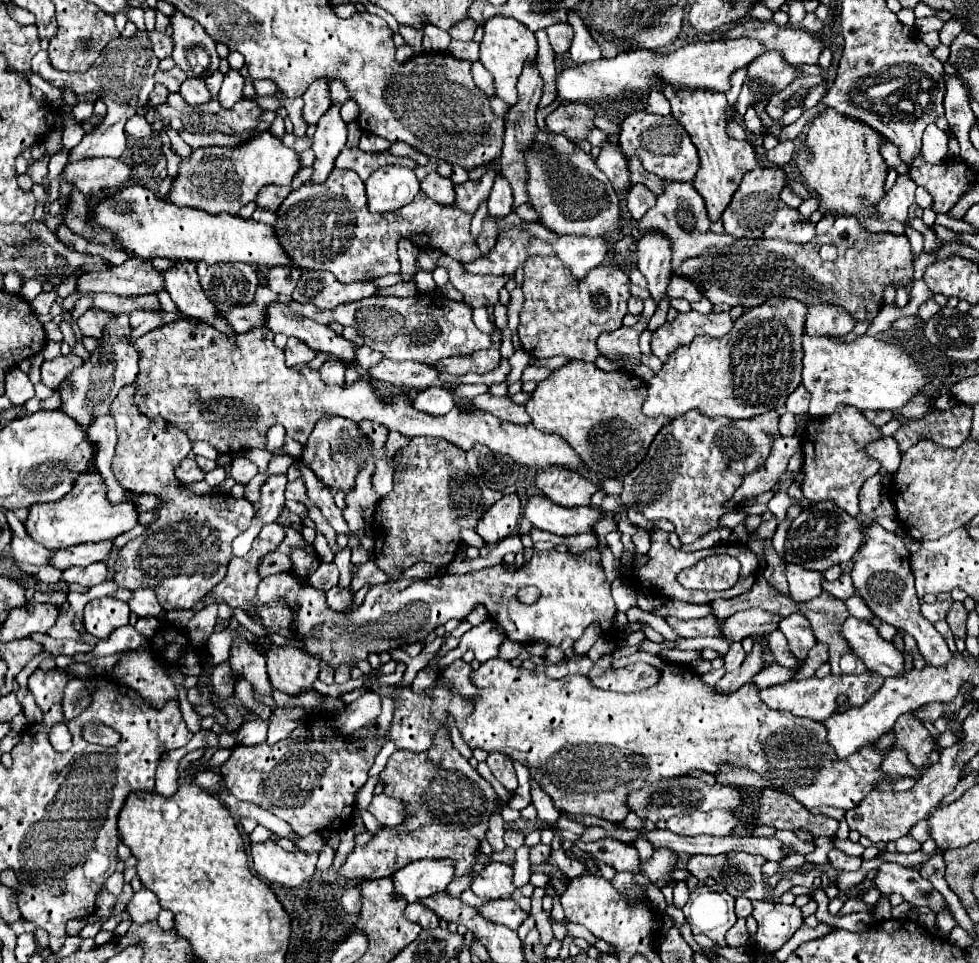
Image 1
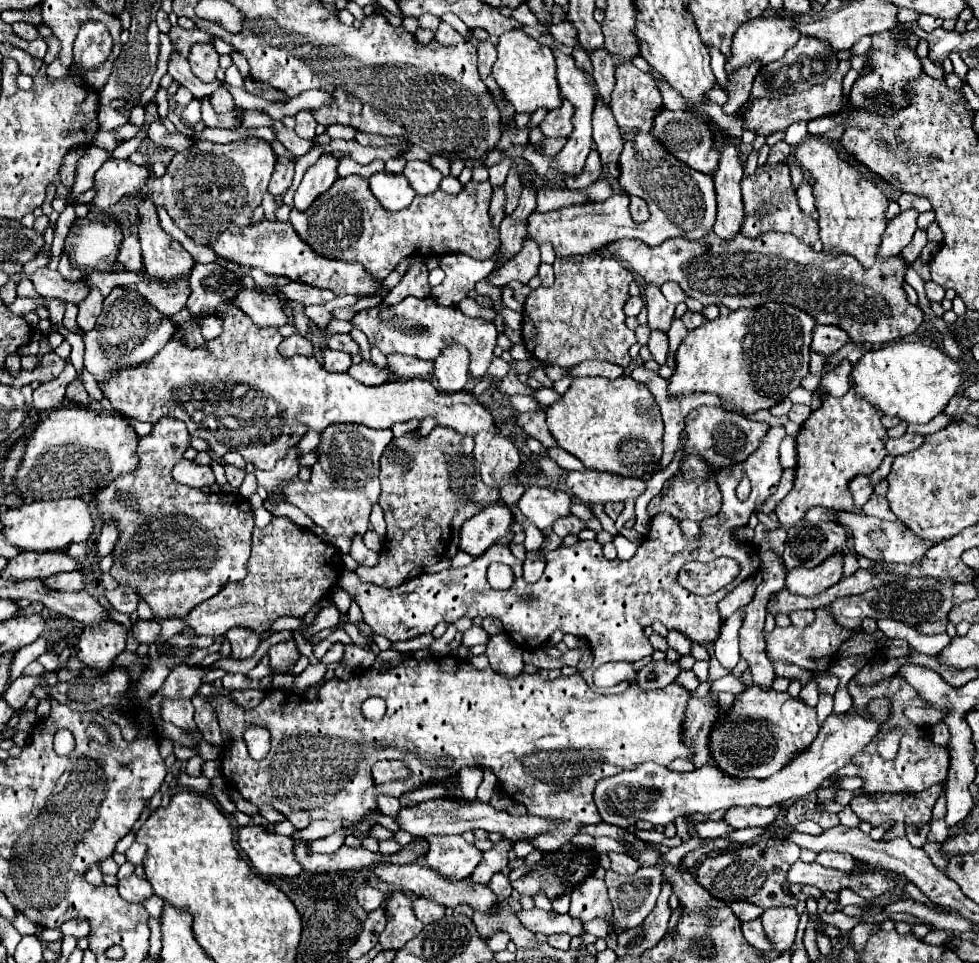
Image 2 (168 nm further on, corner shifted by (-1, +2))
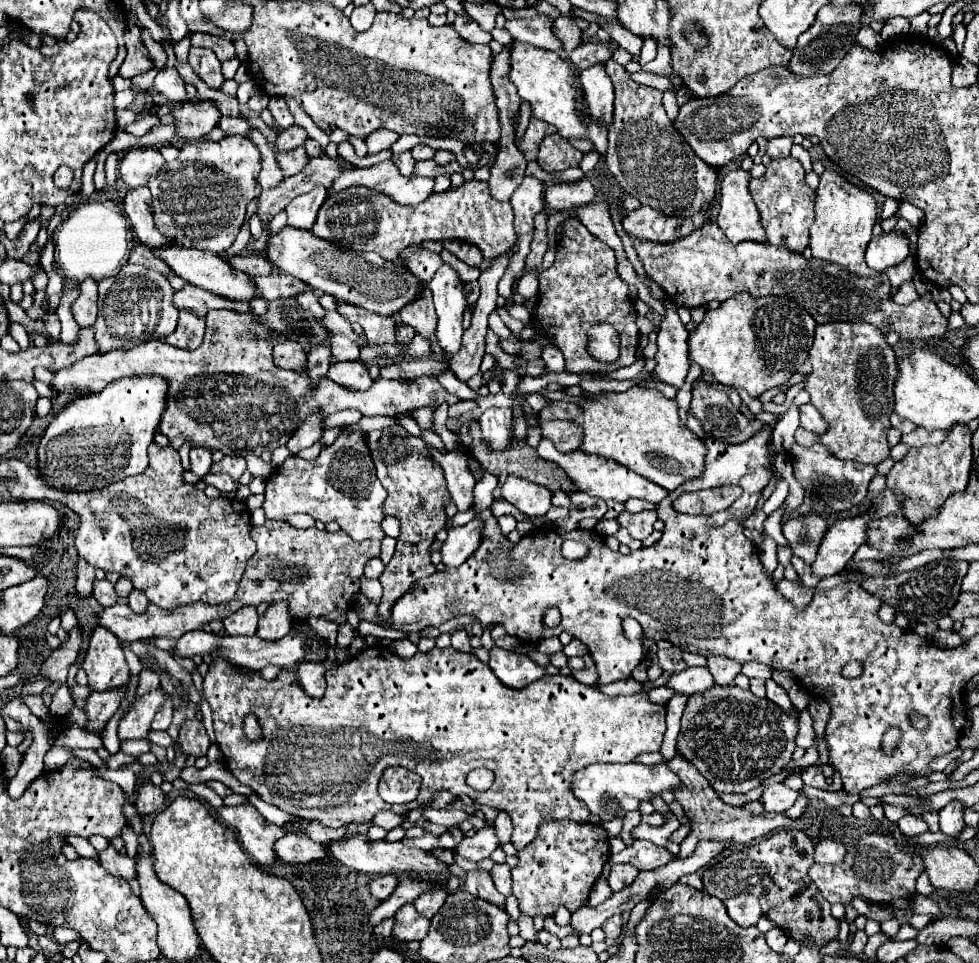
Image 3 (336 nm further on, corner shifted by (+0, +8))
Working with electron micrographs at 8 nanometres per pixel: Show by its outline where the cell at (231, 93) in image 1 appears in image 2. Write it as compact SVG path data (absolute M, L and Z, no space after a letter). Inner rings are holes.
M222 83L214 93L212 93L212 107L216 113L226 113L226 111L232 111L236 105L234 105L234 97L232 93L228 91L226 83Z

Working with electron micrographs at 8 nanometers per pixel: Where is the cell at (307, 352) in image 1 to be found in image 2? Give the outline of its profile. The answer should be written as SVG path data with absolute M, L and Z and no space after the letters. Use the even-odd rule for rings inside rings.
M290 335L290 337L286 337L284 341L282 341L282 345L278 347L278 351L280 351L280 355L282 357L294 357L294 355L304 355L304 357L312 357L312 351L314 351L314 347L312 347L312 343L306 339L306 337L302 337L302 335Z

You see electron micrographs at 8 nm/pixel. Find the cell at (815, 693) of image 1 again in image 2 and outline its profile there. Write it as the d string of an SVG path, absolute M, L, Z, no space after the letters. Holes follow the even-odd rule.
M758 685L746 689L728 715L720 709L720 727L714 727L710 735L710 753L716 765L732 777L756 777L766 779L790 763L796 753L806 749L820 731L816 719L816 707L806 705L800 697L780 693L774 689L762 689Z

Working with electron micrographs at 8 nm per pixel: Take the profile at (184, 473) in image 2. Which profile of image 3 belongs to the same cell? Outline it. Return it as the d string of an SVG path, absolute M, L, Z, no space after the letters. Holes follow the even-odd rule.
M207 473L207 475L203 477L203 481L205 481L207 485L217 487L221 493L235 493L235 491L239 489L239 483L233 481L229 475L223 475L223 473L215 473L215 475Z

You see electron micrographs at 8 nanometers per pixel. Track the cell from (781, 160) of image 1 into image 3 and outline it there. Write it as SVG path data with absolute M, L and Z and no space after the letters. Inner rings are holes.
M775 137L769 141L767 145L767 155L771 159L777 159L777 157L787 157L789 151L793 147L793 139L791 137Z

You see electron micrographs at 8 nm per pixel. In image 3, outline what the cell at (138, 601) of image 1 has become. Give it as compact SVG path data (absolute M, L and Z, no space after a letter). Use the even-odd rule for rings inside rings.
M103 579L103 581L93 581L93 597L103 605L103 607L111 607L111 605L115 605L117 603L117 593L115 593L115 589L113 589L113 585L107 581L107 579Z

